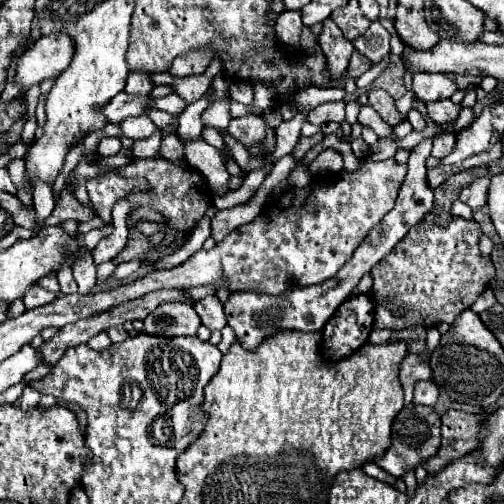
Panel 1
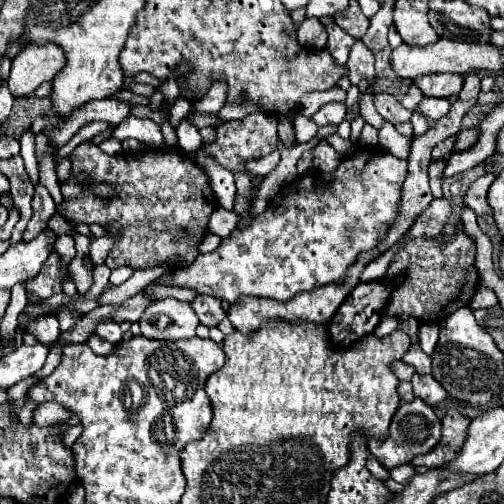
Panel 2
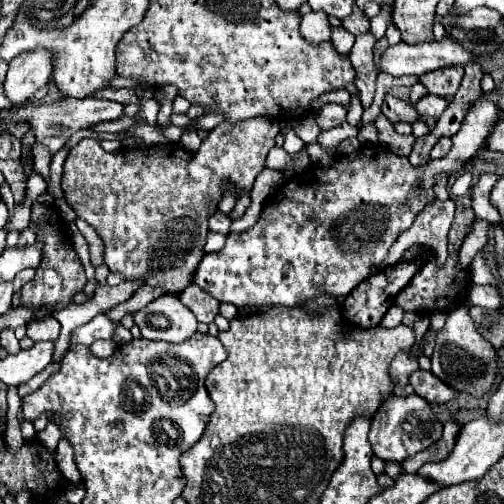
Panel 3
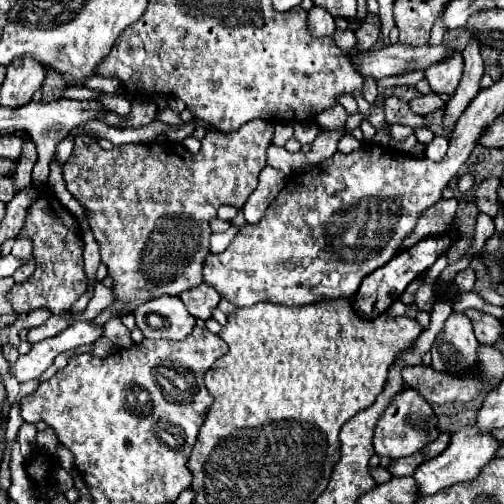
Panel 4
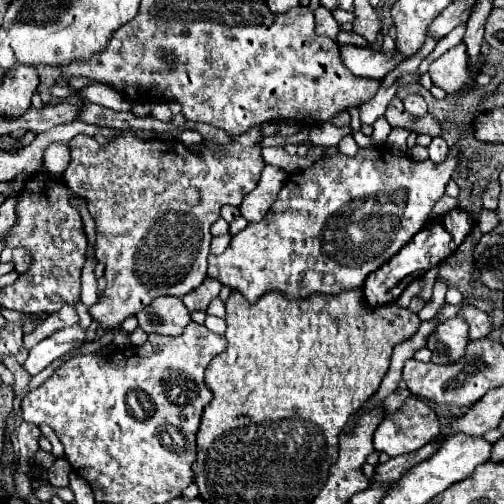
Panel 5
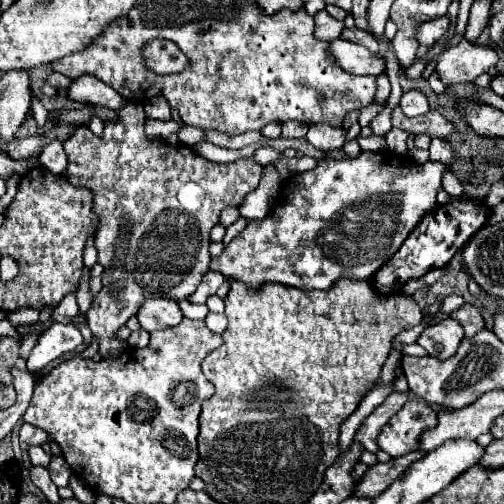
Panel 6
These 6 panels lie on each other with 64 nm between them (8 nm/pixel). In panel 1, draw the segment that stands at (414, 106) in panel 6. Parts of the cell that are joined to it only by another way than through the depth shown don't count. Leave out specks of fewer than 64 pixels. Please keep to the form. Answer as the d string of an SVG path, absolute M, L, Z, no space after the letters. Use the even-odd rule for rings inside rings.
M436 100L432 104L426 104L426 114L436 124L446 124L446 122L454 122L458 118L460 106L454 104L452 100Z

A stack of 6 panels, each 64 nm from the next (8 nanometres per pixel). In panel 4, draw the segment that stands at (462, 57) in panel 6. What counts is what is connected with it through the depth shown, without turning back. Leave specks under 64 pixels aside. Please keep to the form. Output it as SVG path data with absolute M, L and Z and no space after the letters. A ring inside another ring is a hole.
M456 50L448 60L442 60L440 64L432 64L432 68L426 68L426 80L432 86L432 92L444 92L448 96L454 94L456 86L460 84L464 70L462 52Z

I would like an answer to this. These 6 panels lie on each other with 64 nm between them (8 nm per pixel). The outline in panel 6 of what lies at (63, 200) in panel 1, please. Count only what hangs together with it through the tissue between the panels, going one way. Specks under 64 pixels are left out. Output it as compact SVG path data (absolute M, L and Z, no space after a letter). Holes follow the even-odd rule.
M126 102L116 110L116 120L104 122L104 136L96 136L88 126L78 126L64 142L68 154L68 180L74 186L94 190L94 210L100 216L94 244L98 250L98 262L104 266L102 290L94 296L92 306L86 312L86 322L100 344L98 352L104 360L112 360L126 350L126 342L120 340L116 332L138 312L146 298L164 296L180 302L198 288L202 276L210 270L210 230L218 224L222 208L240 206L246 194L258 188L262 178L262 166L254 158L214 164L198 156L186 144L148 138L144 132L144 118L146 114L140 102Z

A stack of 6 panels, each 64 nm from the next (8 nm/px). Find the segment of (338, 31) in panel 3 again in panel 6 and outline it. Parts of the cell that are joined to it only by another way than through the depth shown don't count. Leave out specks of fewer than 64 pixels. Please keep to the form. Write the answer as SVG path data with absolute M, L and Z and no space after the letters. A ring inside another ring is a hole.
M344 28L342 34L340 34L344 40L348 42L354 42L354 44L360 44L360 46L366 46L370 52L378 54L380 48L378 48L378 40L370 36L370 32L366 30L360 30L360 28Z

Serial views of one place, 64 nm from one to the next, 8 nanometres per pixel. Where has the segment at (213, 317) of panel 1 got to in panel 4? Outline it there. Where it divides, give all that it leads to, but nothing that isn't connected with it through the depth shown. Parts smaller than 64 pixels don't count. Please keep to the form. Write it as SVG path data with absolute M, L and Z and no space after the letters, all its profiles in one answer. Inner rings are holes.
M200 284L196 288L182 292L180 300L184 302L184 306L192 316L208 320L212 316L210 314L212 308L216 308L220 302L220 294L216 294L216 288L212 288L210 284Z

